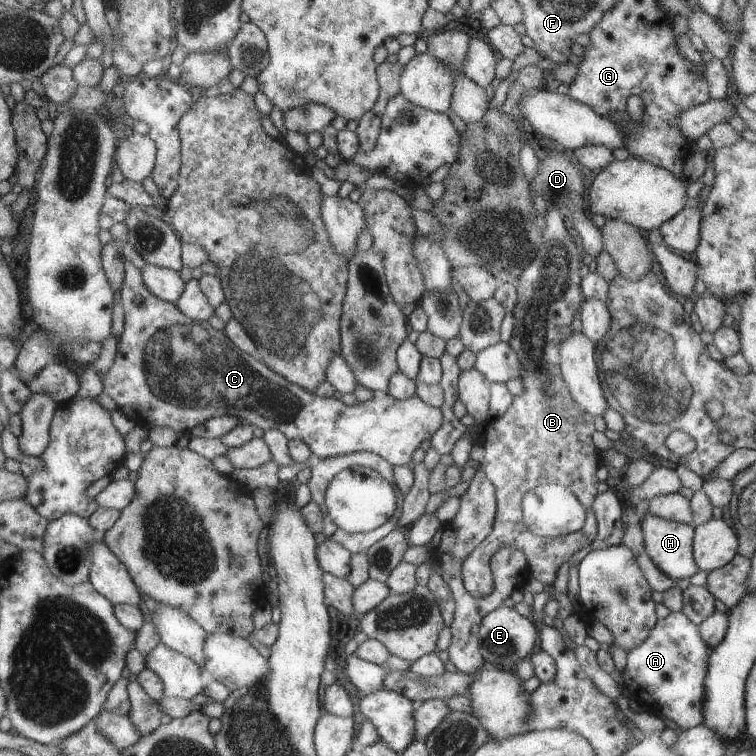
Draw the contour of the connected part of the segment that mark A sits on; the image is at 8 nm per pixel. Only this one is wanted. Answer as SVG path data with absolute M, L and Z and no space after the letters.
M669 613L663 619L657 619L647 638L633 650L626 652L625 668L620 670L623 688L629 698L635 700L647 713L671 720L683 730L693 728L701 723L701 706L705 698L703 680L707 674L707 658L712 649L701 640L698 625L689 622L683 613Z

